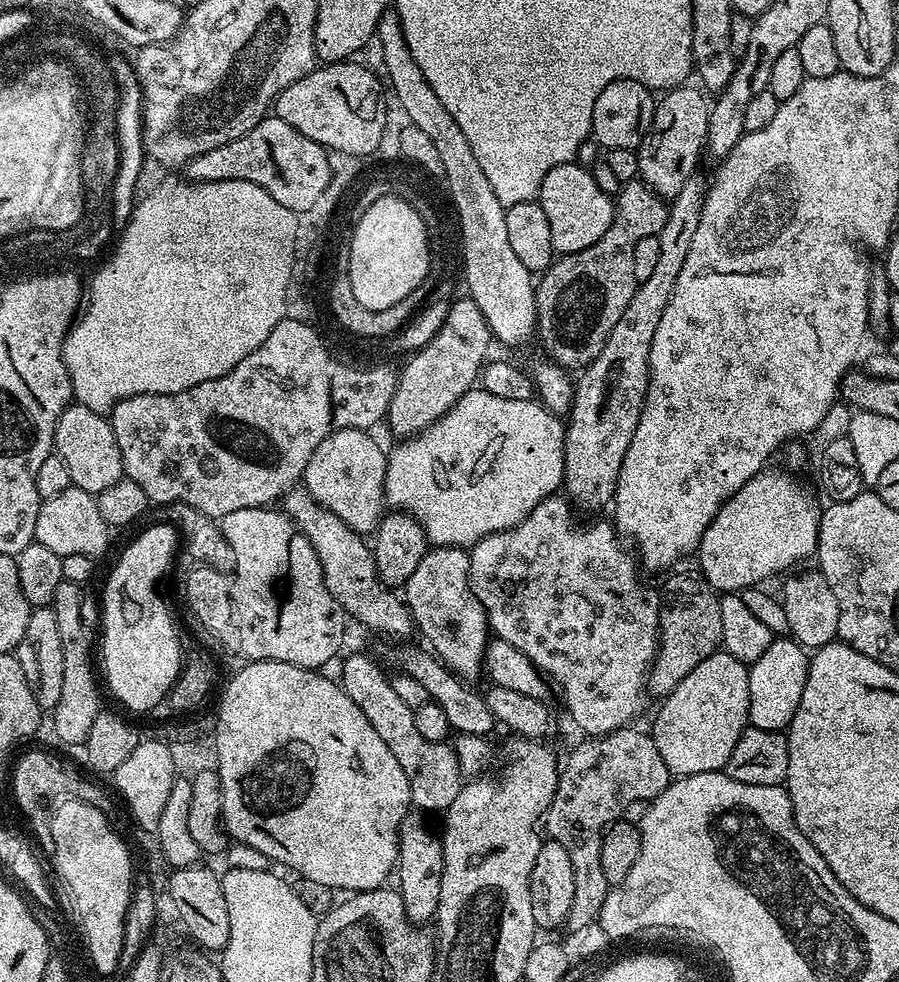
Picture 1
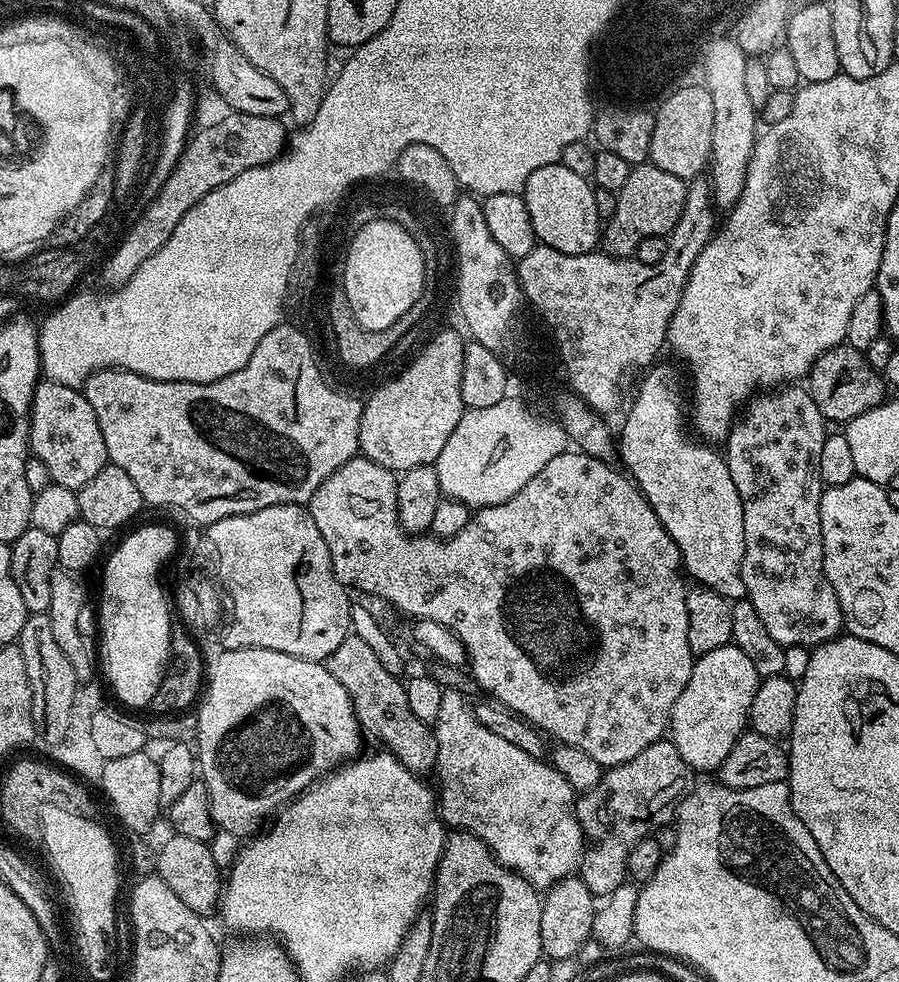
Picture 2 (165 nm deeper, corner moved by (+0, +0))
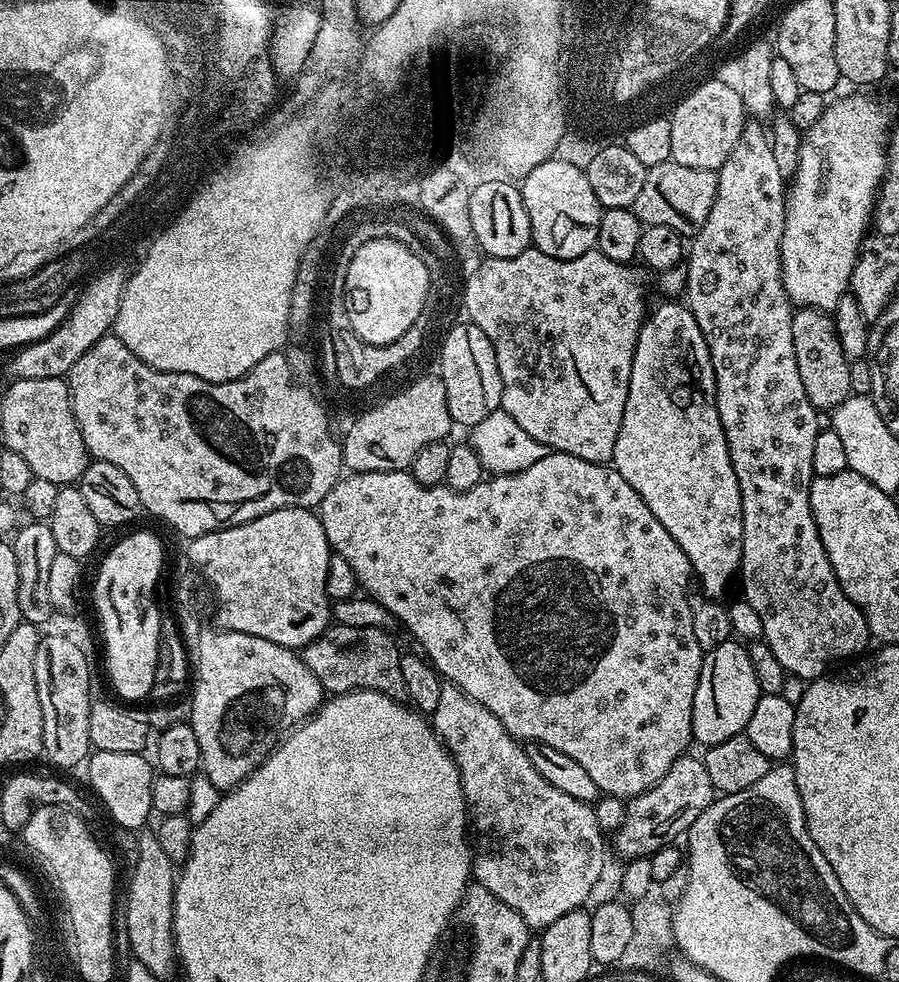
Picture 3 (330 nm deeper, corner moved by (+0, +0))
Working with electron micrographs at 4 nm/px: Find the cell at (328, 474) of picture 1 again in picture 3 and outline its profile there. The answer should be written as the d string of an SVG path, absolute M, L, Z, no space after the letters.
M549 451L542 458L538 458L538 462L534 462L534 466L526 466L526 470L518 470L501 476L489 475L465 492L459 492L444 484L420 484L408 470L403 472L353 472L337 480L336 485L330 490L330 494L326 494L324 501L319 504L318 515L326 530L329 549L335 555L346 558L346 562L350 562L352 572L356 575L357 585L371 599L386 606L386 610L390 610L390 614L394 614L394 618L401 625L405 624L412 631L413 638L420 643L421 649L419 648L419 651L447 683L458 686L466 694L470 694L470 698L482 702L482 706L486 706L486 710L490 710L490 714L494 714L494 718L498 718L498 722L502 722L502 726L506 726L508 733L516 737L517 740L521 742L537 740L546 746L554 746L554 750L562 750L562 754L574 758L574 762L578 762L590 773L590 778L594 778L594 786L598 786L603 795L631 798L642 794L667 774L670 766L674 766L674 762L679 756L685 755L689 751L688 744L693 743L694 690L698 690L698 674L702 670L705 654L705 649L698 646L698 638L694 638L692 604L690 599L688 600L688 580L690 581L692 576L692 567L682 546L678 546L678 542L674 542L674 538L670 538L666 526L662 526L662 522L658 522L658 518L654 518L650 506L646 506L646 502L642 502L638 490L634 490L634 486L630 486L630 482L626 482L626 478L622 478L622 474L618 474L615 467L586 462L582 458L574 458L574 454Z

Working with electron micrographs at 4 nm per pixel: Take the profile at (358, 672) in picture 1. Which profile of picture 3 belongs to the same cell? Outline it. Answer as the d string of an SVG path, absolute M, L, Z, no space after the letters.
M333 623L321 636L303 648L302 655L310 674L318 678L325 693L354 692L357 688L374 690L403 701L406 682L402 682L402 649L396 645L393 633L386 628L363 628Z

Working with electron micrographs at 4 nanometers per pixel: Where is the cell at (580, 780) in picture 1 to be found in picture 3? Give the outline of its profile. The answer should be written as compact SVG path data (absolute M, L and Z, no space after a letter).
M692 755L679 756L659 782L627 801L624 821L614 834L616 852L624 856L625 861L647 858L662 846L676 844L679 836L681 839L696 821L698 814L712 805L714 789L710 774L706 774L703 759Z

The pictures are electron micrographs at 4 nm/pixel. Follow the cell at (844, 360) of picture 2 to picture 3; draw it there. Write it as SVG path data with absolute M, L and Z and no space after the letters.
M797 307L792 313L792 333L798 378L802 378L802 390L806 390L806 398L818 410L838 407L850 394L850 361L842 350L842 342L838 342L835 319L829 313L814 308Z

